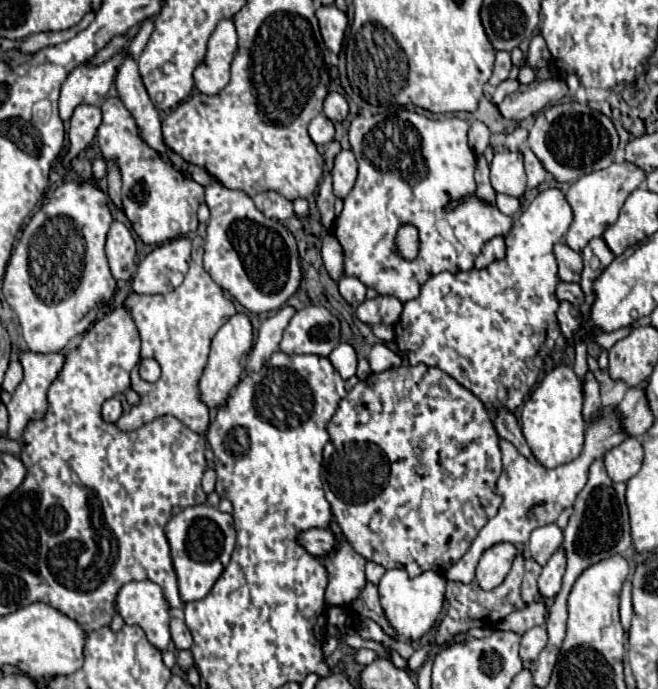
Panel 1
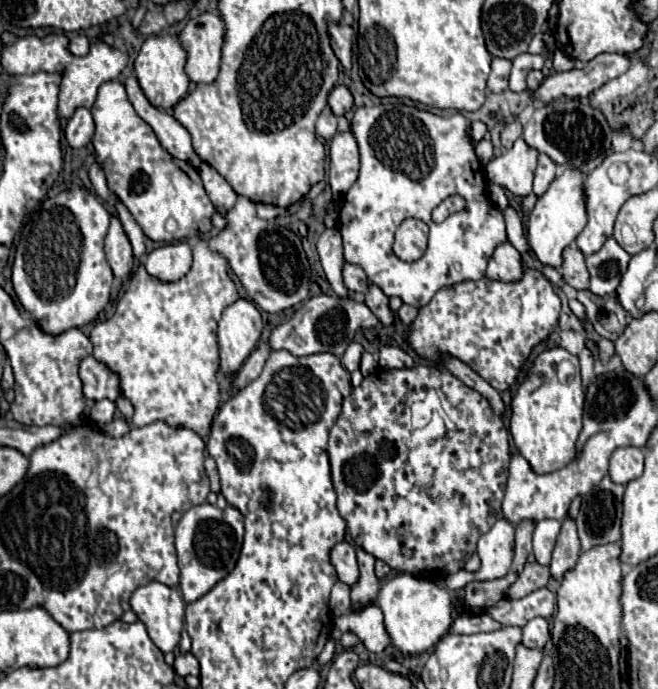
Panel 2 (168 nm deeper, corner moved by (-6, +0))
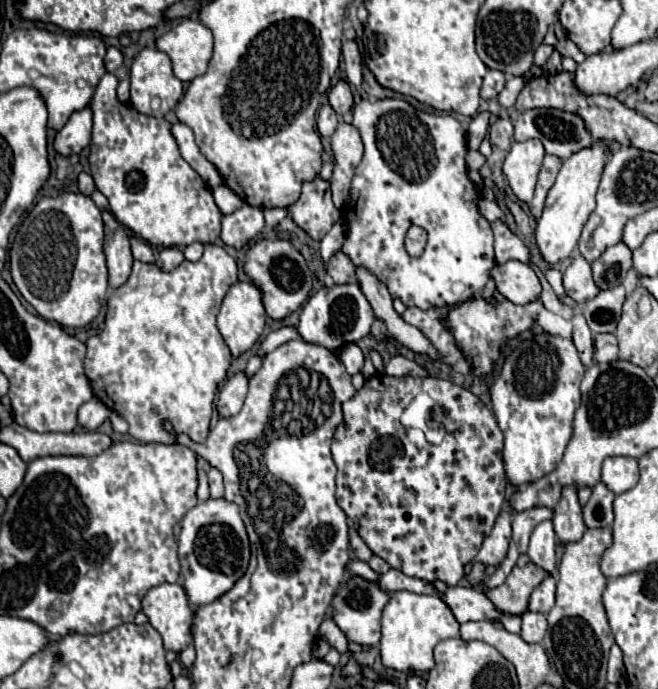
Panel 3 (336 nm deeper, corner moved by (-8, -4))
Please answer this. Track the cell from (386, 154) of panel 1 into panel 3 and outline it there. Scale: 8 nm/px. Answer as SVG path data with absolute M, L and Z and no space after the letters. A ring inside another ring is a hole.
M379 99L379 101L361 101L359 105L353 107L353 125L361 131L361 139L363 139L363 145L365 145L365 153L363 153L363 159L361 163L357 165L355 169L355 175L353 175L353 187L351 187L351 205L353 205L353 211L355 211L355 217L357 221L361 223L359 227L359 233L351 233L351 237L345 237L345 243L343 243L343 253L357 265L357 267L365 267L369 269L377 279L381 279L393 297L399 297L407 307L415 305L415 307L421 307L421 309L429 309L429 307L441 307L441 305L447 305L447 303L457 303L457 301L467 301L467 299L473 299L483 287L485 287L485 281L489 279L489 273L493 269L493 231L491 231L491 225L485 217L479 215L477 211L477 201L479 201L479 191L473 189L469 177L467 177L467 167L465 167L465 153L467 153L467 135L465 131L461 129L459 121L453 119L451 115L429 115L429 113L423 113L423 111L417 111L413 105L409 105L407 101L403 99ZM411 225L419 225L427 231L427 245L425 245L425 251L421 257L411 257L405 249L405 233Z

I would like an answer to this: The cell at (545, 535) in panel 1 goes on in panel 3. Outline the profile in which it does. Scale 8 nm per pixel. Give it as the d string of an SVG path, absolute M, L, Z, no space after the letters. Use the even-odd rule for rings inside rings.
M541 521L533 533L531 533L531 543L527 549L529 559L543 567L545 571L553 573L557 567L557 557L555 557L555 547L557 547L557 535L553 531L551 521Z

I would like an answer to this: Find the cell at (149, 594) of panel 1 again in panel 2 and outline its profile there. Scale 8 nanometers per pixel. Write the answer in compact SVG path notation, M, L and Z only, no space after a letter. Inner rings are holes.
M151 581L131 595L131 609L145 623L151 641L163 651L169 653L179 645L183 619L185 619L185 601L175 589L173 601L171 587Z

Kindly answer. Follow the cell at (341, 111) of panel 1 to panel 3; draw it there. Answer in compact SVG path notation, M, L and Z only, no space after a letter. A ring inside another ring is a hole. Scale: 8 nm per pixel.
M339 79L331 91L329 91L329 103L331 107L335 109L335 113L339 117L343 117L347 111L351 111L351 105L353 105L353 95L351 95L351 89L347 85L347 81Z

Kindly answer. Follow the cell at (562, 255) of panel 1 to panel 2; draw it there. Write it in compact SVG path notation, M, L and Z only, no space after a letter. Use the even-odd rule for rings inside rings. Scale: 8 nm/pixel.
M569 245L563 251L563 279L573 289L589 287L589 271L585 267L585 257L575 245Z

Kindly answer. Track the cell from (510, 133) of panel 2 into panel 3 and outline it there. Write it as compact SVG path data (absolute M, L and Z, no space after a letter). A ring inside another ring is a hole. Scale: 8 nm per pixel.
M495 119L489 127L489 139L493 145L497 145L499 149L507 151L511 147L511 137L513 137L513 125L509 119Z

